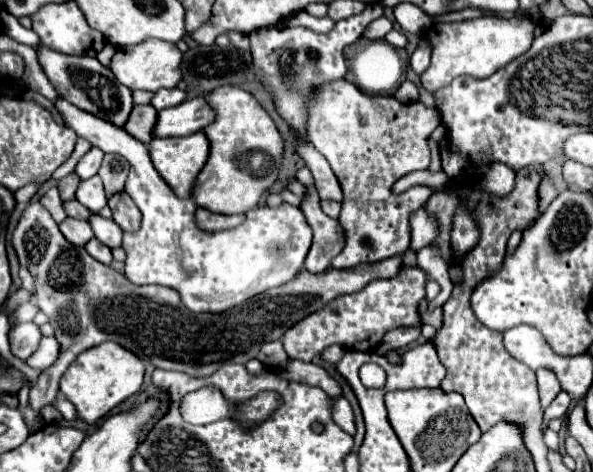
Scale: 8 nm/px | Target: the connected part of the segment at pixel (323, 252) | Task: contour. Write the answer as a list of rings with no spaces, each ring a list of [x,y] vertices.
[[[309,192],[307,198],[303,198],[301,210],[313,228],[313,246],[307,254],[305,268],[311,274],[321,274],[331,266],[331,258],[343,250],[343,228],[339,226],[339,220],[323,214],[315,192]]]

